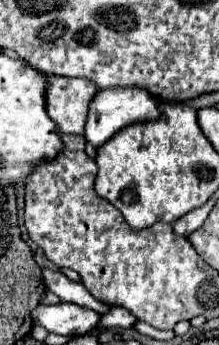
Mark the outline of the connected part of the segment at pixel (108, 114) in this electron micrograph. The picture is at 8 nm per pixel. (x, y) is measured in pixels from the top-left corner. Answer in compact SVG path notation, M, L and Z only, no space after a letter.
M117 87L117 89L103 89L95 99L91 101L91 111L87 117L87 127L85 127L85 139L93 147L101 147L107 139L111 139L119 129L133 125L133 123L147 123L155 121L161 115L161 105L165 101L159 99L157 95L149 93L147 89L139 87Z

